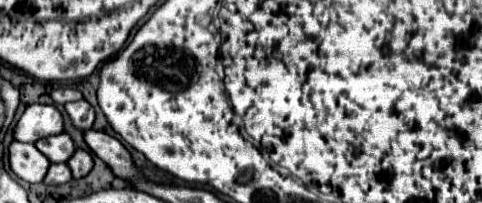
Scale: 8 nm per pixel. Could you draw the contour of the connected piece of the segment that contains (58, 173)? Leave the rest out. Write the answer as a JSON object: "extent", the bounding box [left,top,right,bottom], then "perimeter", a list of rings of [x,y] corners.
{"extent":[43,164,71,186],"perimeter":[[[51,164],[43,182],[47,186],[57,186],[57,184],[65,184],[69,180],[71,180],[71,170],[67,164]]]}

